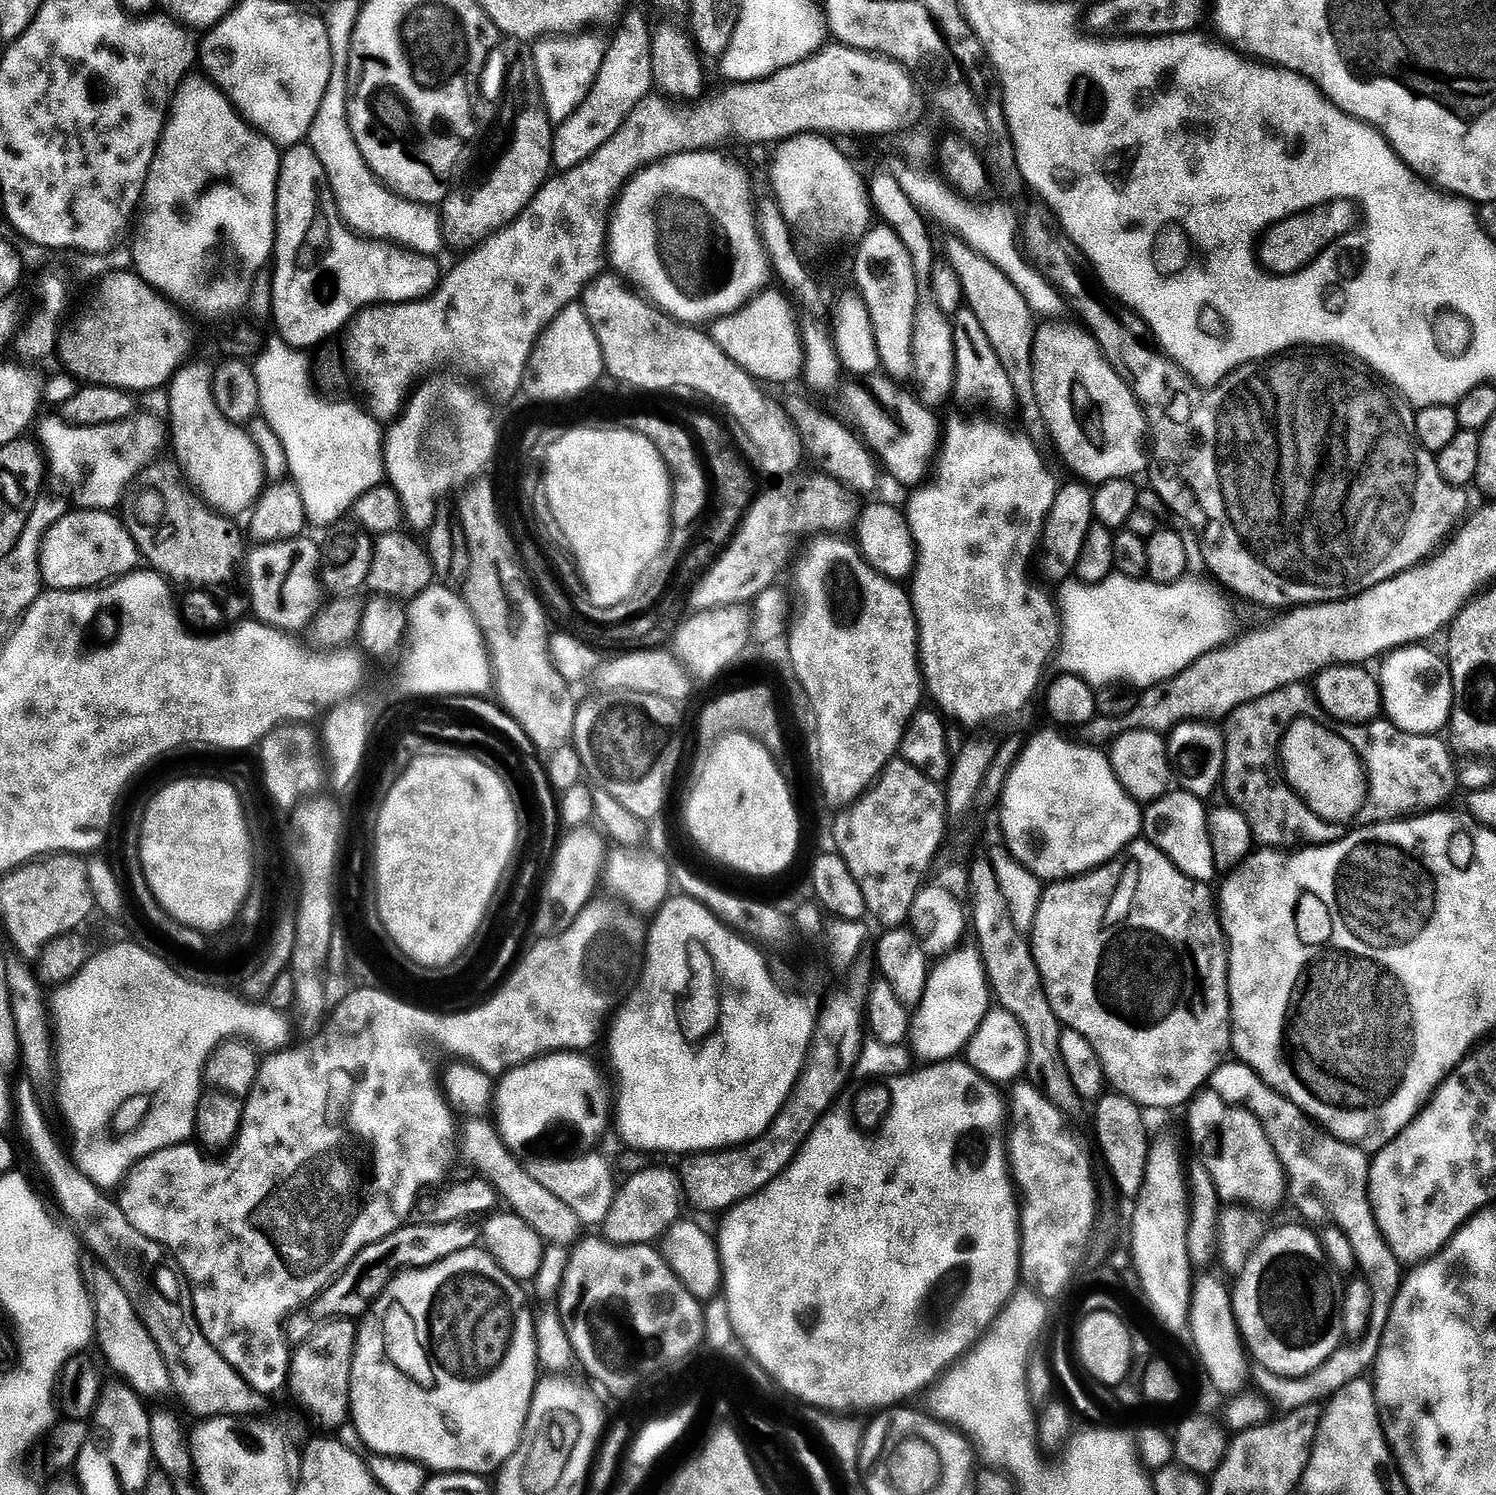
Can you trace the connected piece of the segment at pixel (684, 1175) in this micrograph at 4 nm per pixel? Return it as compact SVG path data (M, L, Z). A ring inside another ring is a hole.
M770 1127L746 1145L683 1157L678 1178L687 1203L689 1200L702 1212L724 1212L733 1204L763 1191L765 1185L783 1173L798 1153L795 1148L776 1148L776 1152L772 1152L772 1148L768 1148L768 1136L772 1136Z

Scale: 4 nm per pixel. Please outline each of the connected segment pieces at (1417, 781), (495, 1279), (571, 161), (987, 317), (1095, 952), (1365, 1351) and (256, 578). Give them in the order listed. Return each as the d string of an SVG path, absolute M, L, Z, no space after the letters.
M1260 716L1260 720L1276 720L1273 732L1260 732L1260 740L1256 744L1224 744L1222 749L1222 784L1228 787L1228 796L1233 805L1240 809L1241 814L1250 824L1253 841L1268 850L1292 850L1297 846L1319 846L1330 844L1340 839L1346 830L1368 828L1372 824L1387 824L1389 820L1411 818L1417 814L1427 814L1445 807L1444 804L1458 788L1458 767L1449 745L1440 741L1439 735L1415 736L1404 732L1395 724L1384 718L1371 721L1369 726L1361 727L1359 724L1346 724L1342 730L1342 738L1350 738L1364 756L1364 792L1362 804L1348 816L1348 818L1328 818L1320 814L1312 802L1308 800L1310 794L1302 792L1298 786L1288 784L1282 774L1278 772L1278 760L1274 756L1274 742L1280 732L1280 716Z
M483 1247L467 1248L458 1254L450 1254L448 1258L442 1258L437 1264L431 1264L428 1268L410 1268L403 1272L396 1273L391 1280L383 1285L384 1293L380 1297L377 1295L371 1301L370 1307L366 1315L359 1321L358 1331L356 1333L356 1353L354 1354L354 1362L352 1363L352 1389L348 1391L347 1399L350 1401L350 1420L356 1425L358 1434L360 1435L360 1443L369 1453L378 1456L394 1456L401 1460L414 1460L418 1464L423 1464L425 1469L431 1470L436 1474L446 1472L471 1472L473 1474L489 1474L495 1473L497 1470L504 1467L504 1461L510 1457L520 1447L524 1433L528 1427L528 1411L532 1409L532 1395L536 1392L538 1383L538 1375L536 1376L536 1368L538 1369L538 1357L536 1354L536 1320L532 1316L532 1308L528 1305L528 1296L523 1292L521 1281L510 1278L503 1270L500 1269L500 1264L496 1261L489 1252Z
M630 12L623 17L625 20L620 33L613 38L612 44L610 40L607 45L598 78L590 94L586 94L586 102L582 102L582 106L578 106L578 110L574 110L574 114L570 114L570 118L566 118L555 129L552 138L552 166L557 173L569 172L574 166L586 162L590 154L606 146L606 142L618 134L622 122L626 122L632 111L653 91L653 29L650 24L648 28L642 13Z
M971 250L963 251L962 262L955 263L955 270L960 279L960 287L963 299L969 308L974 310L978 322L982 323L982 330L994 346L999 361L1010 375L1011 385L1014 386L1018 412L1021 412L1021 425L1026 428L1029 425L1038 424L1044 428L1045 420L1041 416L1041 408L1037 404L1037 396L1034 394L1033 384L1033 342L1035 340L1036 318L1024 300L1020 292L1002 275L995 270L991 263L981 258Z
M1137 838L1115 860L1100 868L1082 876L1049 883L1040 893L1040 905L1030 929L1030 945L1044 992L1061 1025L1082 1034L1082 1038L1098 1050L1107 1083L1111 1087L1113 1084L1119 1095L1133 1100L1141 1109L1175 1110L1179 1104L1187 1105L1211 1081L1214 1070L1225 1063L1227 1056L1224 1055L1229 1055L1232 1046L1232 1001L1228 998L1228 945L1218 900L1209 885L1182 874L1182 870L1178 870L1178 866L1174 866L1174 862L1170 862L1170 858L1162 854L1151 840Z
M1376 1292L1371 1294L1370 1326L1367 1328L1367 1334L1359 1341L1359 1344L1357 1345L1358 1350L1348 1350L1346 1349L1346 1346L1337 1349L1335 1354L1319 1367L1318 1370L1305 1377L1280 1377L1270 1371L1259 1369L1257 1371L1257 1376L1256 1373L1254 1376L1255 1382L1257 1380L1259 1384L1257 1387L1264 1390L1264 1387L1271 1383L1267 1390L1264 1390L1265 1395L1273 1399L1274 1402L1276 1400L1282 1408L1280 1409L1281 1411L1287 1412L1296 1410L1304 1405L1319 1403L1320 1401L1329 1399L1341 1389L1347 1388L1352 1383L1355 1383L1357 1381L1355 1379L1362 1375L1367 1367L1369 1369L1375 1363L1377 1352L1381 1346L1381 1336L1385 1332L1386 1322L1389 1321L1389 1318L1380 1316L1380 1312L1376 1312L1375 1296Z
M308 539L261 545L247 555L246 588L250 593L250 608L254 616L256 612L255 619L261 625L279 628L285 634L296 634L319 614L324 604L324 590L326 592L322 583L322 548Z

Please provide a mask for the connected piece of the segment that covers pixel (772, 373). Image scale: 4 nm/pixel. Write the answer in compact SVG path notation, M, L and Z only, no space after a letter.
M765 290L752 297L739 312L723 317L711 325L712 341L725 352L740 368L744 368L757 381L769 380L772 384L784 384L804 371L804 341L801 321L796 321L797 309L783 291Z

